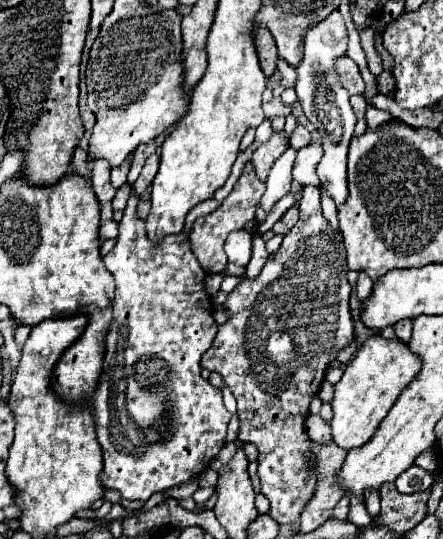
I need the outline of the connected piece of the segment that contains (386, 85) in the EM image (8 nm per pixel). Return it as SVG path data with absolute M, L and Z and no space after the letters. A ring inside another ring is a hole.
M383 71L377 79L379 79L381 93L387 95L387 97L393 97L393 89L395 89L395 85L393 85L393 77L391 77L391 73L389 73L389 71Z

